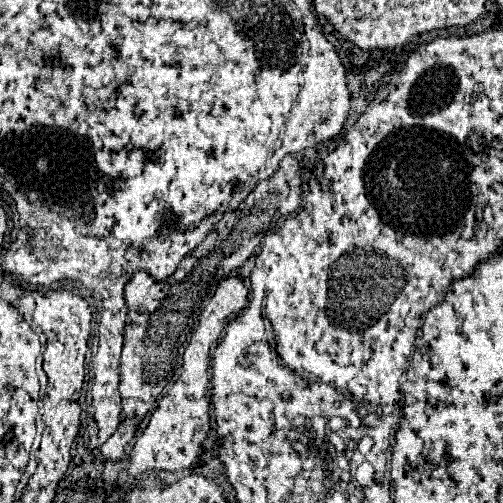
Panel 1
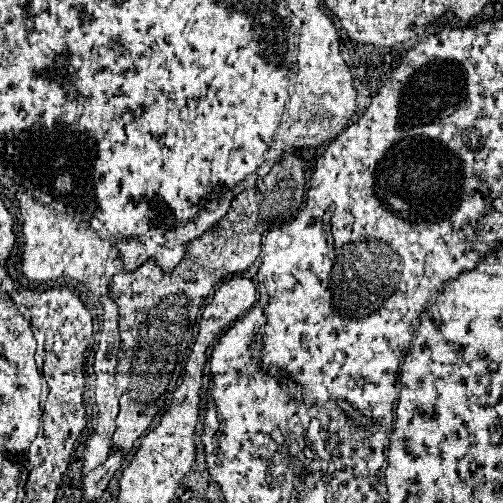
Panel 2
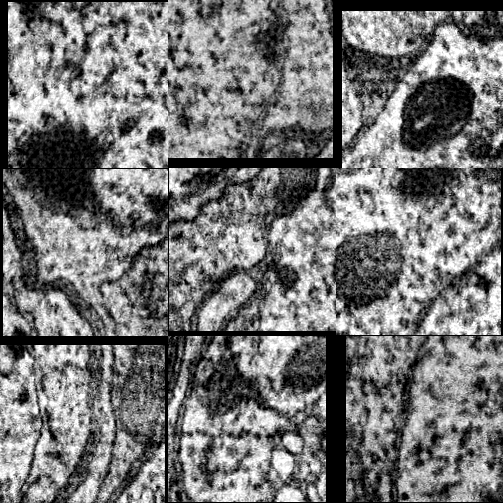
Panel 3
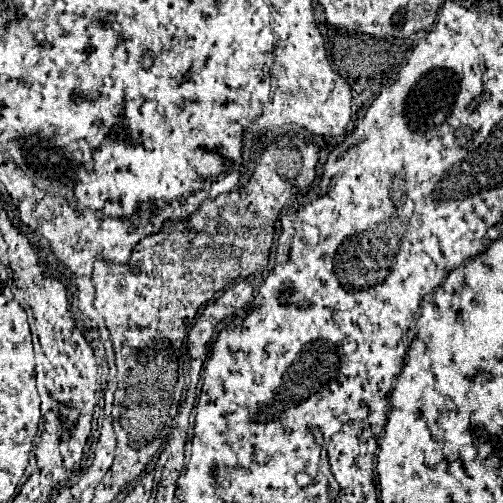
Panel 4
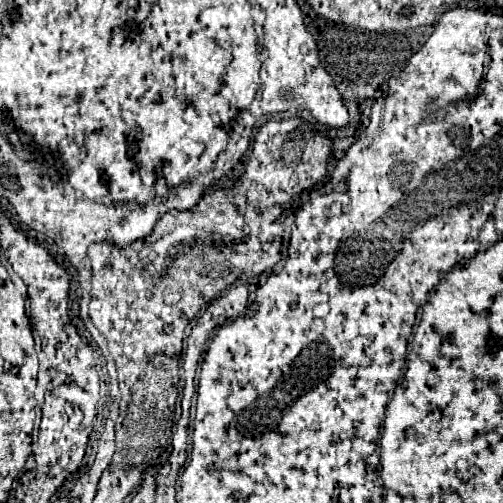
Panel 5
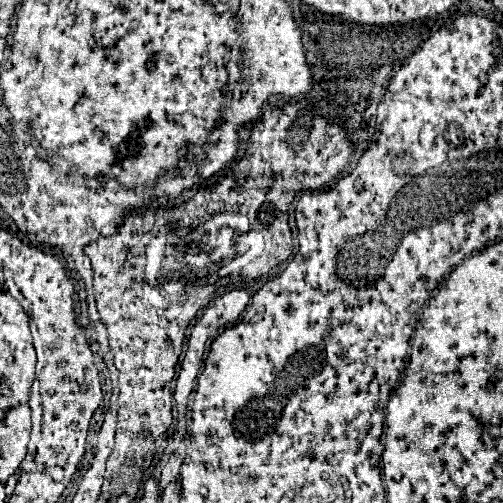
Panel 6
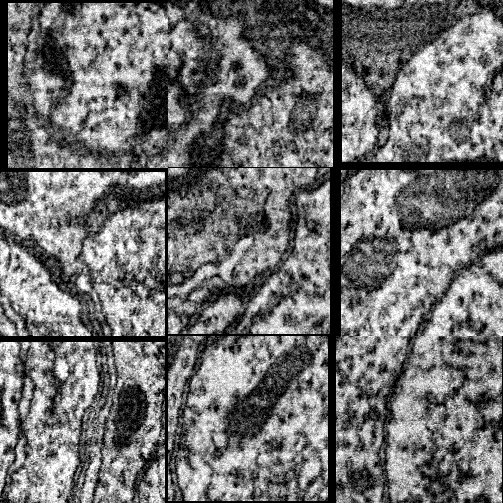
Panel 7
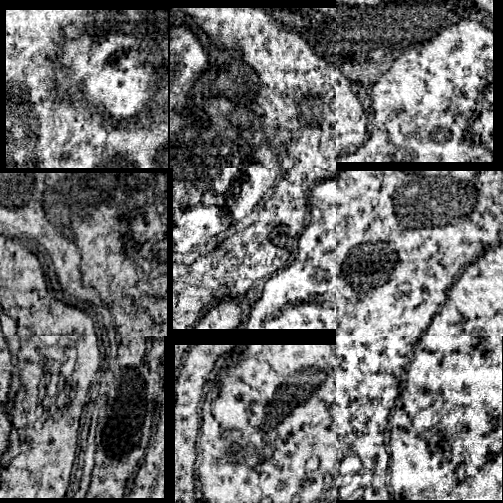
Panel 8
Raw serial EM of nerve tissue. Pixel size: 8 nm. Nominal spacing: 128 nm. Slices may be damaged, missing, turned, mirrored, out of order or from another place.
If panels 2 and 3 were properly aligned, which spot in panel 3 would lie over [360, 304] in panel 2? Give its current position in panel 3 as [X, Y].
[361, 305]

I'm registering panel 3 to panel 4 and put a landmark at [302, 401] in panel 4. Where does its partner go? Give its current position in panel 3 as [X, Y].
[294, 402]

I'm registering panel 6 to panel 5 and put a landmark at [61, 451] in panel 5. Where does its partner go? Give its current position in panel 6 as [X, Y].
[61, 451]

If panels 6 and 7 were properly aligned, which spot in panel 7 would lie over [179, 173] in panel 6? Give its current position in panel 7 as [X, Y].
[173, 172]

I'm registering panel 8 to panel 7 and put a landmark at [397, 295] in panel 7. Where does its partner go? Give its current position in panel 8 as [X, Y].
[395, 296]

